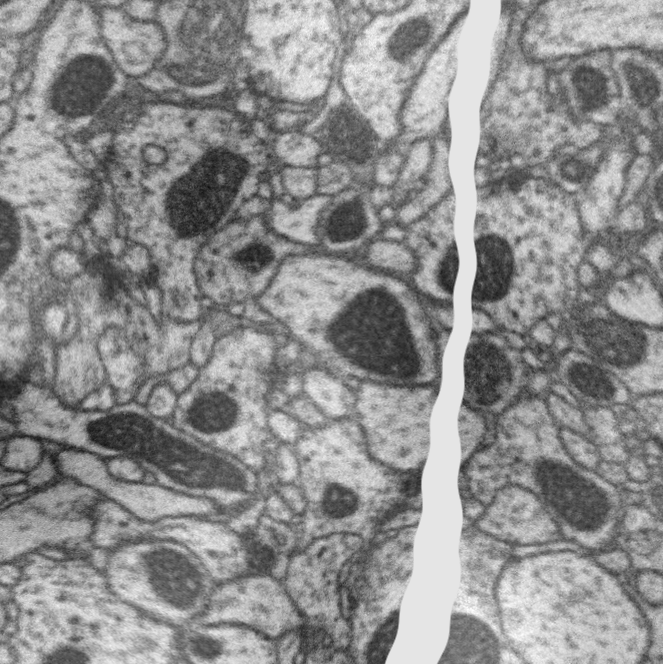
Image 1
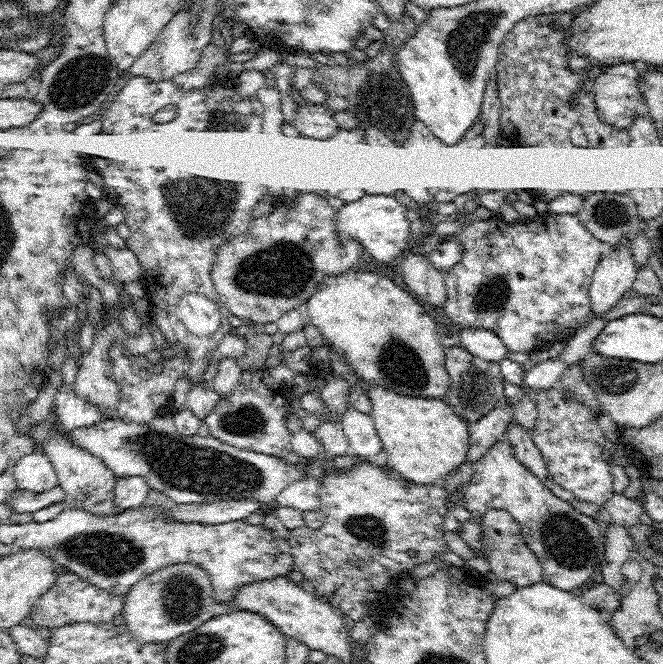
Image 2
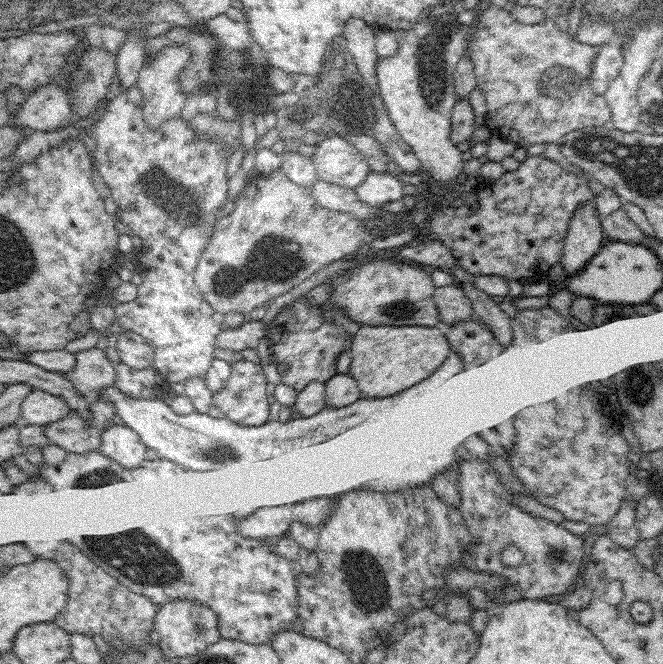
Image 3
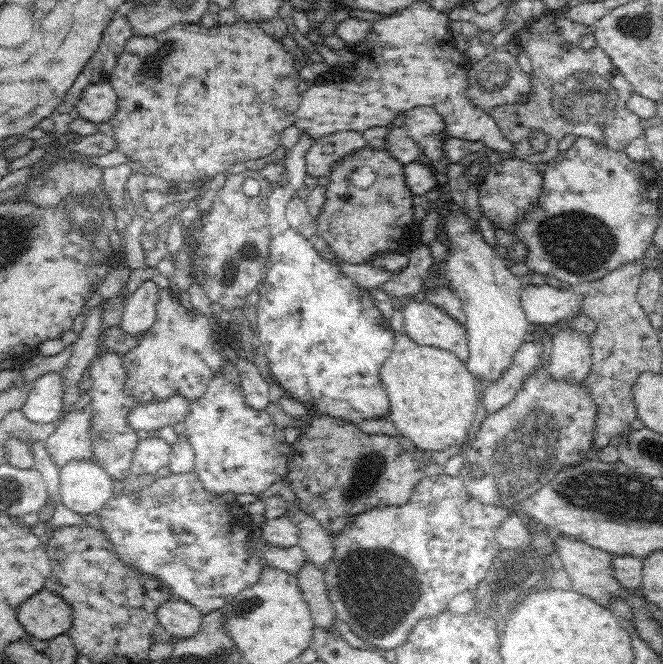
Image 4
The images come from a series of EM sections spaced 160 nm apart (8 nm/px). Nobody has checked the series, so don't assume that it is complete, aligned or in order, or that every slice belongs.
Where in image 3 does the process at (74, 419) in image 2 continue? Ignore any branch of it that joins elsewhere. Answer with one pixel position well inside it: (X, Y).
(60, 361)

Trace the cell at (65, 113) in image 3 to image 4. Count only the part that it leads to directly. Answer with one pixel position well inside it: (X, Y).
(99, 102)

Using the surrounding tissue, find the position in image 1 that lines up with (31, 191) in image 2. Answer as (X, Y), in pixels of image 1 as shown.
(41, 194)

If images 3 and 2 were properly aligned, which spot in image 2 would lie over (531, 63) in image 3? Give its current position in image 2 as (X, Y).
(555, 75)

